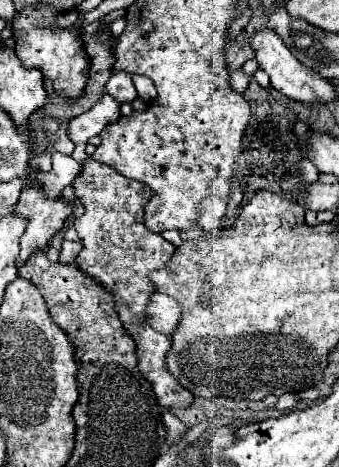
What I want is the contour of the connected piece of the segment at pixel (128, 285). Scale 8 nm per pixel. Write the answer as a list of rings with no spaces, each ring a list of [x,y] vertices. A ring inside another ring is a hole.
[[[92,158],[82,165],[72,186],[85,209],[84,215],[76,217],[74,221],[74,227],[84,245],[84,249],[76,259],[80,271],[94,277],[114,295],[120,321],[136,341],[138,369],[150,381],[158,397],[158,403],[168,409],[188,407],[192,403],[192,393],[186,391],[176,381],[176,377],[170,375],[166,367],[166,355],[172,347],[172,341],[170,337],[154,331],[150,323],[146,323],[146,307],[150,303],[152,293],[156,291],[148,273],[164,269],[176,251],[162,235],[146,231],[142,223],[144,205],[146,199],[150,199],[150,187],[146,187],[136,179],[128,179],[116,173],[112,167]]]

